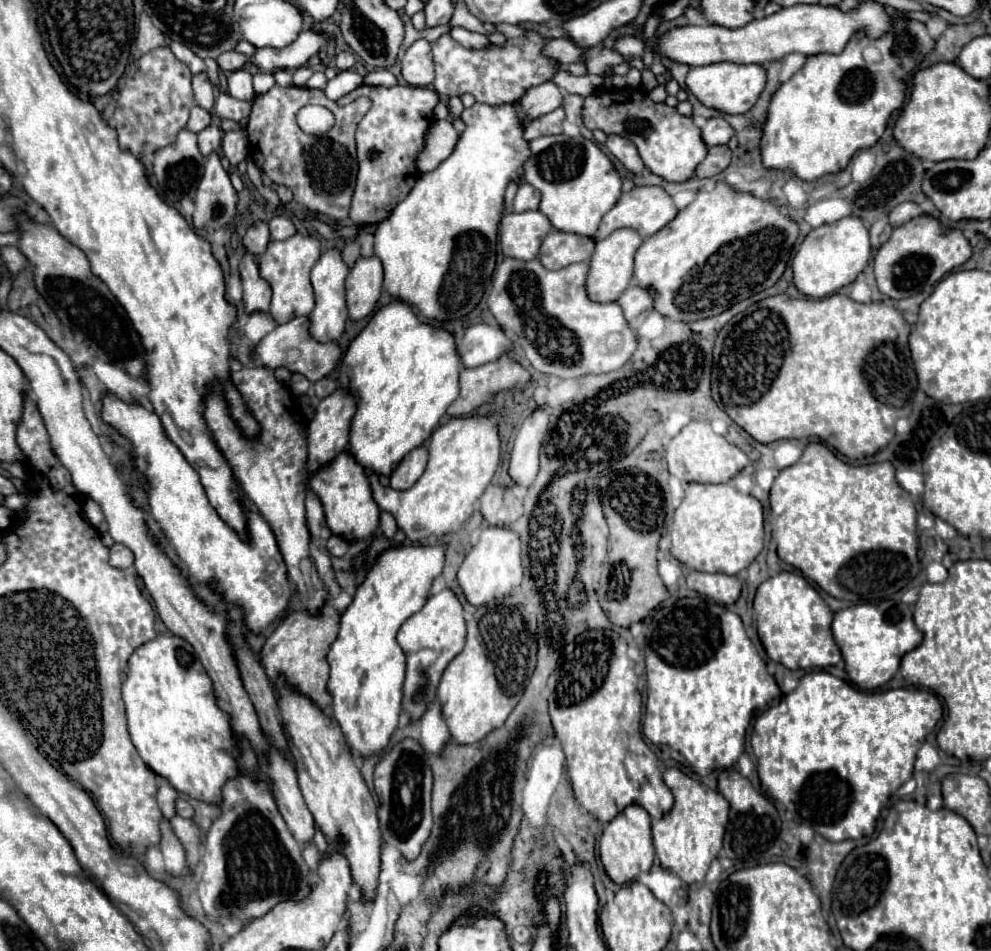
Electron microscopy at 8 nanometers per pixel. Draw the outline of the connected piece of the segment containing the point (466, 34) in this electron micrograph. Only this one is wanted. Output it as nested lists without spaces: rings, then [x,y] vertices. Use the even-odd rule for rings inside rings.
[[[453,27],[451,31],[449,31],[449,35],[455,39],[455,41],[459,41],[463,47],[485,47],[487,43],[489,43],[489,39],[485,37],[485,35],[479,35],[479,33],[471,33],[471,31],[467,31],[467,29],[463,29],[463,27]]]

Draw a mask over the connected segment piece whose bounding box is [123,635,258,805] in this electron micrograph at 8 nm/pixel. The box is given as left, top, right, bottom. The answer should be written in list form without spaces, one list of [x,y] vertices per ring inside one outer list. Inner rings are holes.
[[[157,635],[131,655],[123,701],[129,735],[141,759],[179,793],[219,805],[223,781],[235,777],[239,766],[247,766],[245,773],[255,774],[257,756],[247,740],[235,736],[231,717],[217,705],[213,681],[207,677],[193,647],[181,637]],[[237,741],[245,752],[236,752]]]

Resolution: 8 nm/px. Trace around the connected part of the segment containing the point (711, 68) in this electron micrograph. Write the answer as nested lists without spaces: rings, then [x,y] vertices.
[[[721,61],[719,65],[703,65],[703,69],[691,69],[687,75],[687,87],[703,105],[731,115],[749,111],[765,89],[765,83],[767,73],[761,65],[731,65],[731,61]]]

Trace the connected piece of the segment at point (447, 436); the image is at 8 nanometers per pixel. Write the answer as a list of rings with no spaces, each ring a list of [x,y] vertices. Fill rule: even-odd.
[[[497,415],[453,417],[433,431],[429,441],[429,463],[421,479],[405,491],[383,487],[373,479],[373,499],[379,509],[395,517],[399,529],[403,529],[411,541],[419,541],[419,537],[427,539],[429,535],[445,535],[473,515],[475,503],[491,483],[499,459],[501,439]]]

